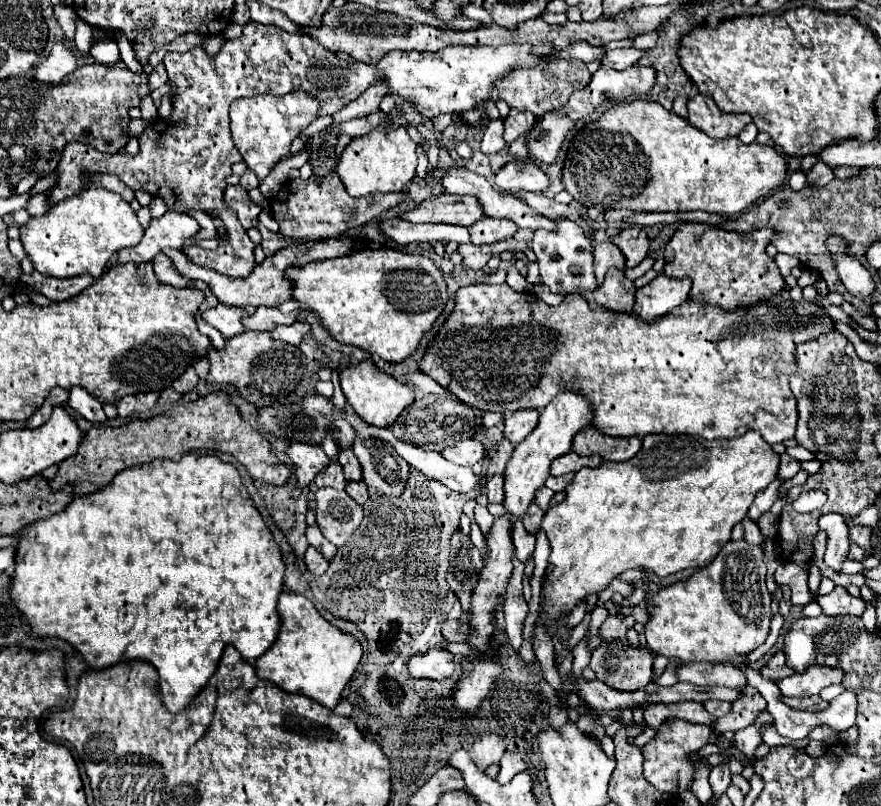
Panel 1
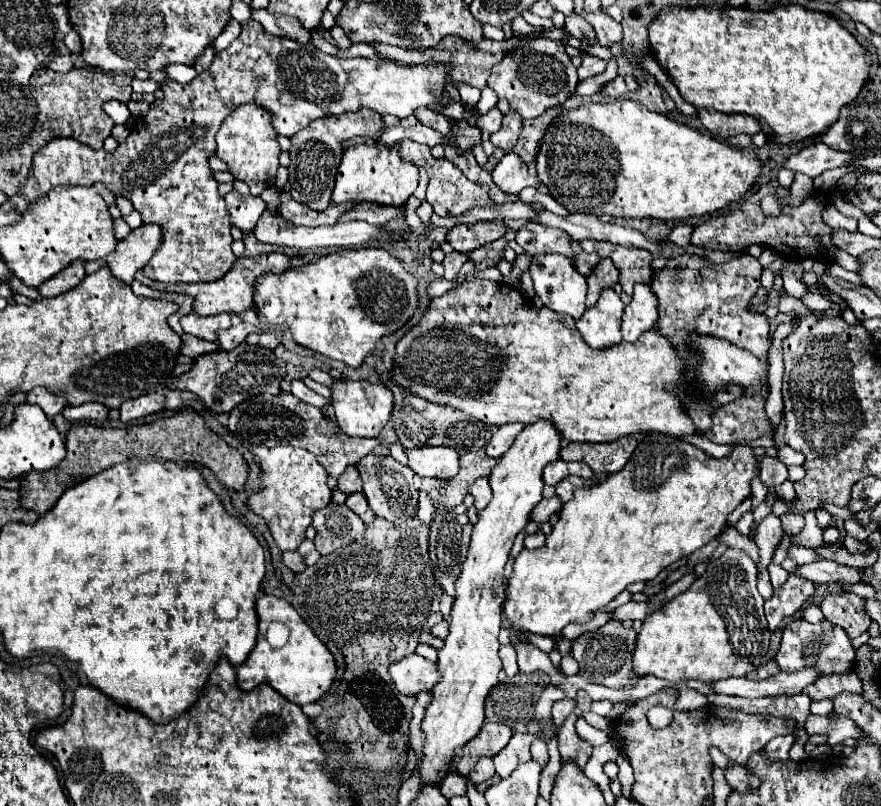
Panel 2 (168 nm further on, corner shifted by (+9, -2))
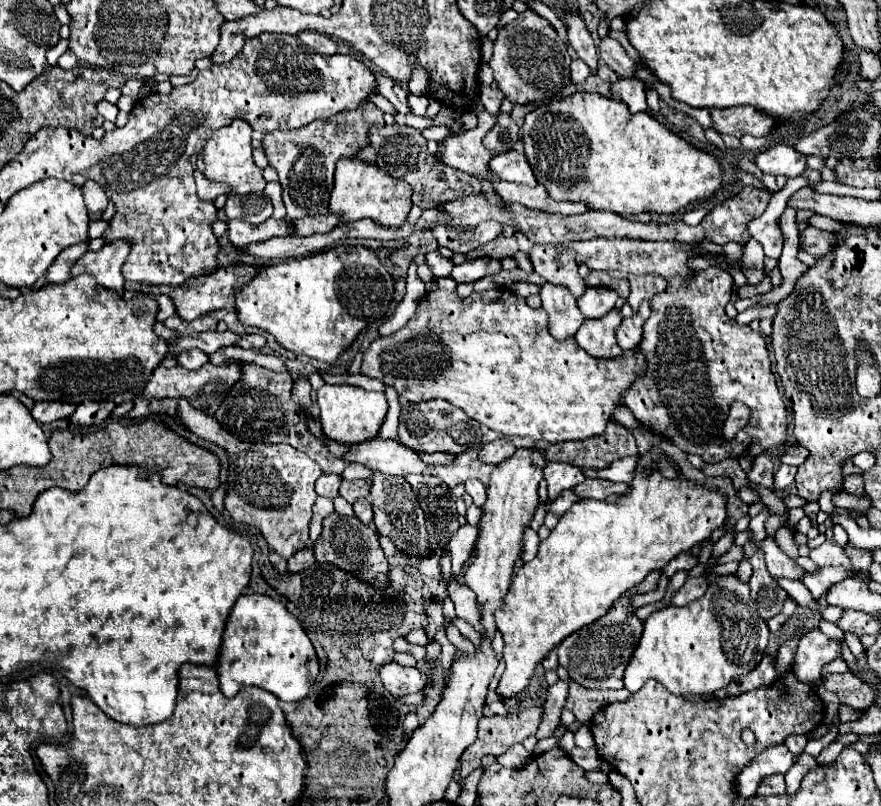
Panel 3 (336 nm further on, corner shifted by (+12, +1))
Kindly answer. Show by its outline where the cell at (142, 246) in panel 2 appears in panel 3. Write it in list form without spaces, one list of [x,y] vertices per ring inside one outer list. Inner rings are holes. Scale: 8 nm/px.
[[[126,240],[106,244],[98,252],[88,250],[86,256],[82,256],[78,264],[74,264],[72,276],[92,274],[100,286],[114,290],[118,296],[122,296],[124,294],[122,264],[126,262],[128,250],[130,250],[130,244],[126,244]]]

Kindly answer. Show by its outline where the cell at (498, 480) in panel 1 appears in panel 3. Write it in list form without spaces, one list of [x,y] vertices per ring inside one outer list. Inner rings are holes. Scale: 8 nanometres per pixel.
[[[466,480],[464,486],[466,486],[466,492],[472,496],[474,504],[482,508],[486,502],[486,486],[480,480]]]

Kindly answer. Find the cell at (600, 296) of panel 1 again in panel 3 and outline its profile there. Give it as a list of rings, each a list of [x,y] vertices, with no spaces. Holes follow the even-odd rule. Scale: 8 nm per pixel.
[[[616,310],[602,320],[584,320],[582,328],[576,332],[576,342],[594,358],[620,358],[622,348],[616,344],[616,328],[622,322],[622,314]]]

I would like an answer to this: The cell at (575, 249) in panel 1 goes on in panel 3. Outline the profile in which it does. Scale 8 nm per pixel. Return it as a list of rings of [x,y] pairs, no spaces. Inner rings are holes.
[[[544,284],[540,296],[542,296],[542,308],[548,314],[550,334],[558,342],[572,338],[584,322],[584,316],[582,312],[578,312],[574,296],[570,296],[566,288],[554,284]]]

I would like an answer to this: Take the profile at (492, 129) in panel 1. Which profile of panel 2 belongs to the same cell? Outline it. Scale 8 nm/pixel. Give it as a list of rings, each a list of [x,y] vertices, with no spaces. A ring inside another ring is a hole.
[[[493,107],[489,113],[485,113],[485,115],[481,115],[479,119],[477,119],[477,123],[475,123],[475,127],[479,127],[481,131],[485,131],[485,133],[495,133],[495,131],[499,131],[499,127],[501,127],[501,111],[497,109],[497,107]]]

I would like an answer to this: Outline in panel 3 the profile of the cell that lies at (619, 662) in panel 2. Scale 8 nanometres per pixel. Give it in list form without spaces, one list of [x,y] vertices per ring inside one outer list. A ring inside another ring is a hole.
[[[622,596],[614,602],[614,608],[602,618],[598,618],[588,628],[570,634],[562,644],[556,648],[558,662],[568,670],[570,678],[578,682],[584,688],[596,688],[596,690],[620,690],[624,688],[622,676],[624,670],[638,646],[638,640],[642,636],[642,620],[636,616],[636,610],[632,608],[632,596]]]

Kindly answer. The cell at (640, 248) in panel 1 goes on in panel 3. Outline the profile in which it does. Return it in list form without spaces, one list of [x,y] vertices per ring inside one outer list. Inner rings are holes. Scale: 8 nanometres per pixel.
[[[632,276],[630,278],[630,300],[628,304],[632,306],[634,312],[638,312],[638,306],[644,300],[652,300],[656,294],[664,292],[668,286],[666,280],[662,280],[660,276]]]

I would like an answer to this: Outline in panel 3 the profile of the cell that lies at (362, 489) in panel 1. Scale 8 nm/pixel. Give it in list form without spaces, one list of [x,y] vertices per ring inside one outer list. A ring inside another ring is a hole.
[[[358,500],[358,502],[354,504],[354,512],[356,512],[356,516],[358,516],[364,524],[370,524],[370,522],[372,522],[372,506],[370,506],[368,500]]]

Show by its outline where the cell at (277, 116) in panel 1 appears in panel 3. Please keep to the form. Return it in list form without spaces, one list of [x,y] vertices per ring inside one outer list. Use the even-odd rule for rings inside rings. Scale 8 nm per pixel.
[[[234,120],[230,126],[224,126],[212,134],[208,144],[204,146],[204,176],[210,182],[224,182],[230,186],[230,194],[250,194],[262,192],[266,180],[262,178],[262,170],[252,160],[252,128],[244,120]]]

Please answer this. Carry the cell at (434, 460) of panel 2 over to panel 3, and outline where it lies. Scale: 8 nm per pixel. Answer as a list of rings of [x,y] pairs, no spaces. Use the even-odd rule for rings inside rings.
[[[374,438],[370,442],[352,446],[350,452],[344,456],[344,462],[358,462],[370,468],[372,472],[394,476],[404,476],[410,472],[422,474],[426,470],[426,464],[420,460],[418,452],[396,440],[384,438]]]

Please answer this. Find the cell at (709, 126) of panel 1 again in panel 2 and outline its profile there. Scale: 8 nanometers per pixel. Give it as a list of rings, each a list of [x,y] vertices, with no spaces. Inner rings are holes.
[[[697,109],[697,119],[713,133],[715,139],[729,139],[731,135],[749,133],[755,135],[759,129],[759,123],[749,115],[725,115],[715,109]]]

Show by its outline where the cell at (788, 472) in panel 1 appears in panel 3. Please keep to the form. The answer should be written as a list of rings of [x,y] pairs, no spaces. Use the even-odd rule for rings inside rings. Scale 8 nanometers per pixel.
[[[766,452],[760,454],[760,456],[756,456],[756,458],[752,460],[752,468],[750,468],[750,472],[748,472],[746,476],[748,476],[748,480],[752,480],[752,482],[756,482],[756,484],[762,484],[762,486],[766,486],[766,488],[772,488],[774,470],[772,470],[772,460],[770,460],[770,456],[768,456]]]

